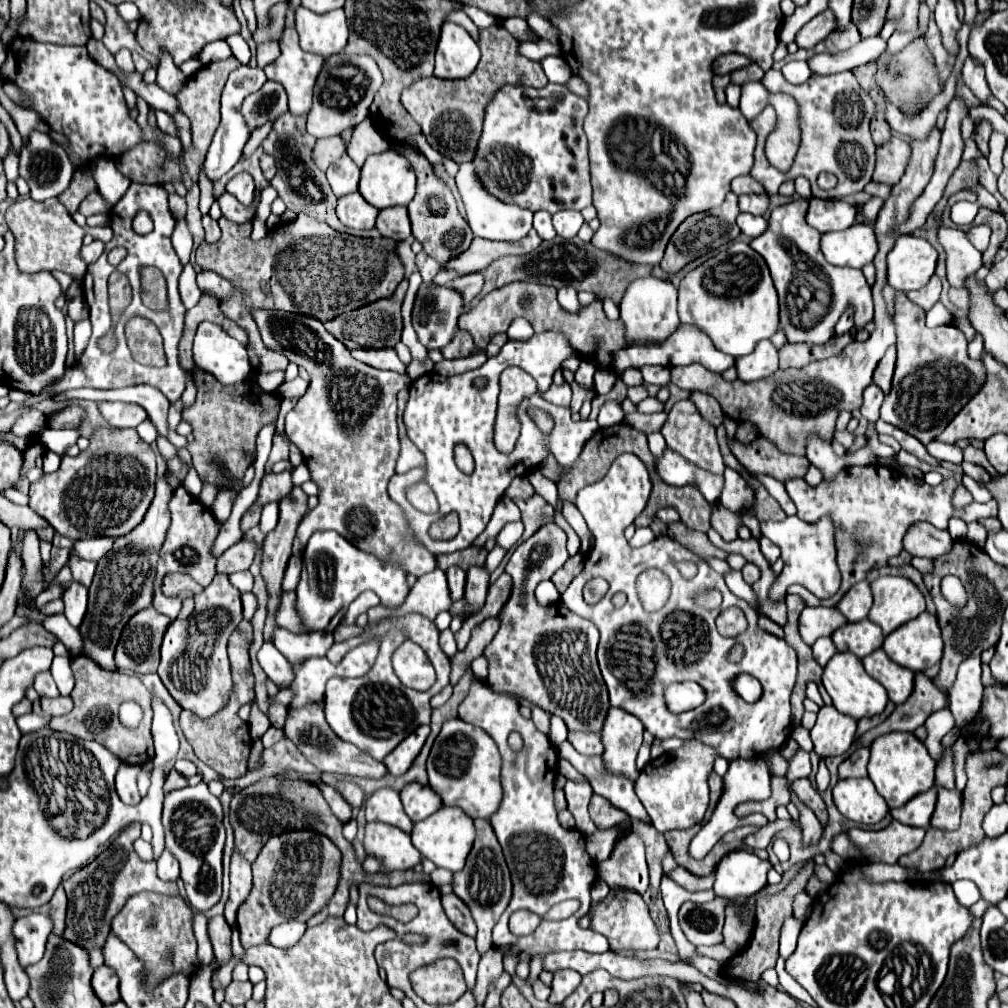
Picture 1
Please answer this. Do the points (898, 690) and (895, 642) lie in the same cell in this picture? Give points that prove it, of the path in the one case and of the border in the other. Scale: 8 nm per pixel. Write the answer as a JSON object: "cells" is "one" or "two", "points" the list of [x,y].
{"cells":"two","points":[[882,648],[893,662],[916,673]]}

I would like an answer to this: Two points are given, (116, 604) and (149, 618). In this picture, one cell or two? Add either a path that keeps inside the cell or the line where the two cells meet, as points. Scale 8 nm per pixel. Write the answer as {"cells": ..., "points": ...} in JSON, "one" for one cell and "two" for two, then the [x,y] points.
{"cells":"two","points":[[116,671],[114,653],[123,628],[126,627],[131,616],[151,606]]}

